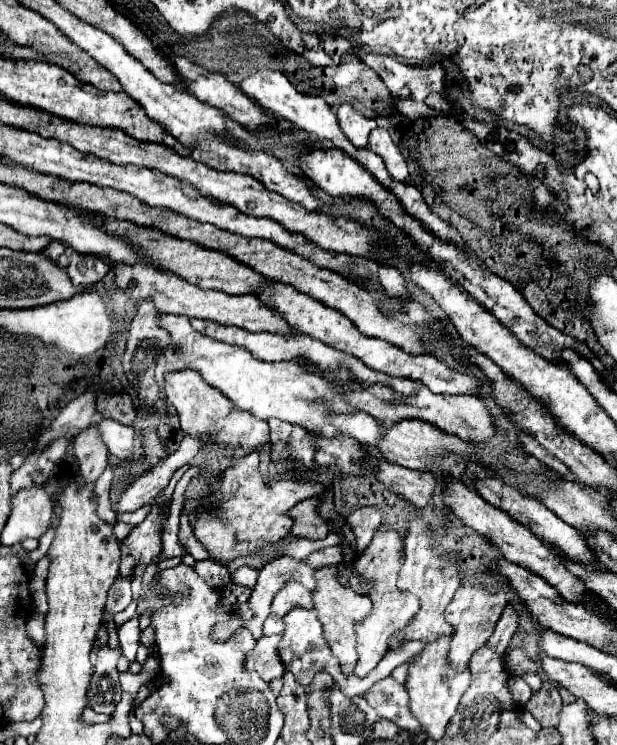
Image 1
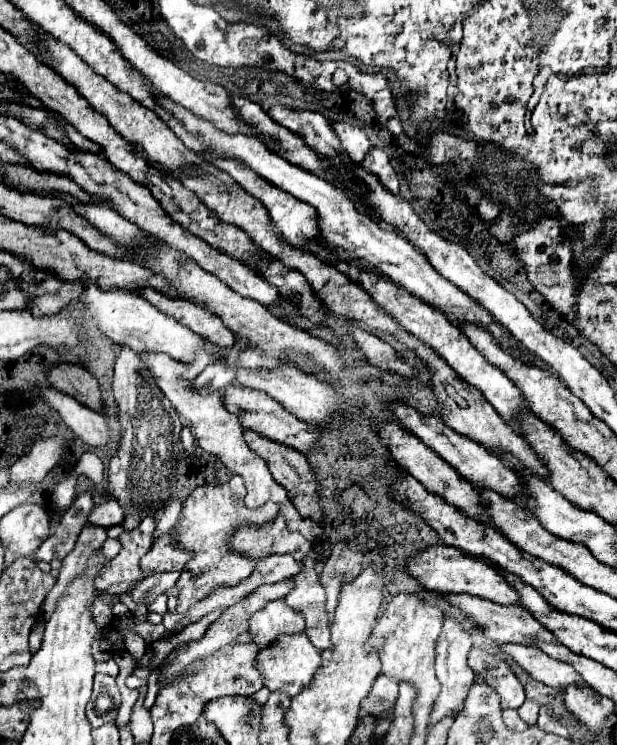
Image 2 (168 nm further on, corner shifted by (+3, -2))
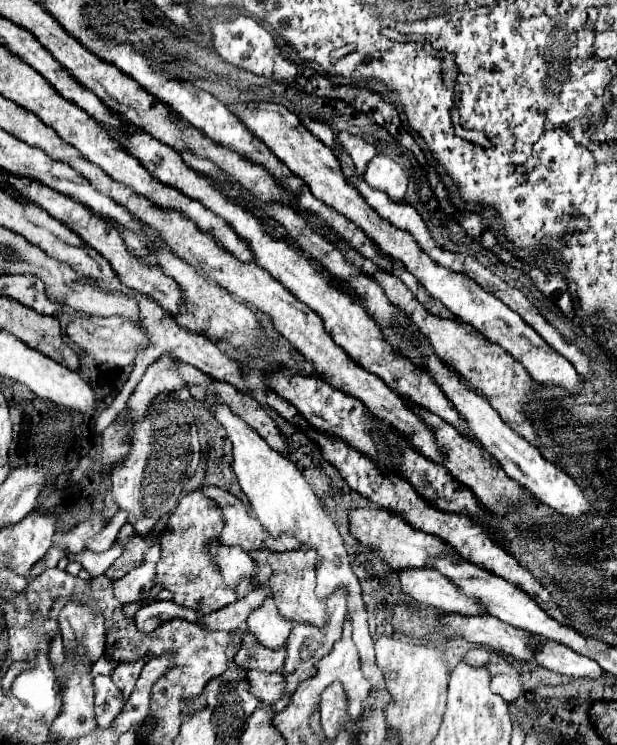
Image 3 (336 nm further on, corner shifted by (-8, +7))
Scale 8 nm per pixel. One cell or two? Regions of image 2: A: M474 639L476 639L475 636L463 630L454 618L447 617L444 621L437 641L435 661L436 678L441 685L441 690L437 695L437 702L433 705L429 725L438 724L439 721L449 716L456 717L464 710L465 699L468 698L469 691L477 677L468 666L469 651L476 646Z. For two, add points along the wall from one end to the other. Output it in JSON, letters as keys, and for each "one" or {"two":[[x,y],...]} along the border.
{"A":"one"}

